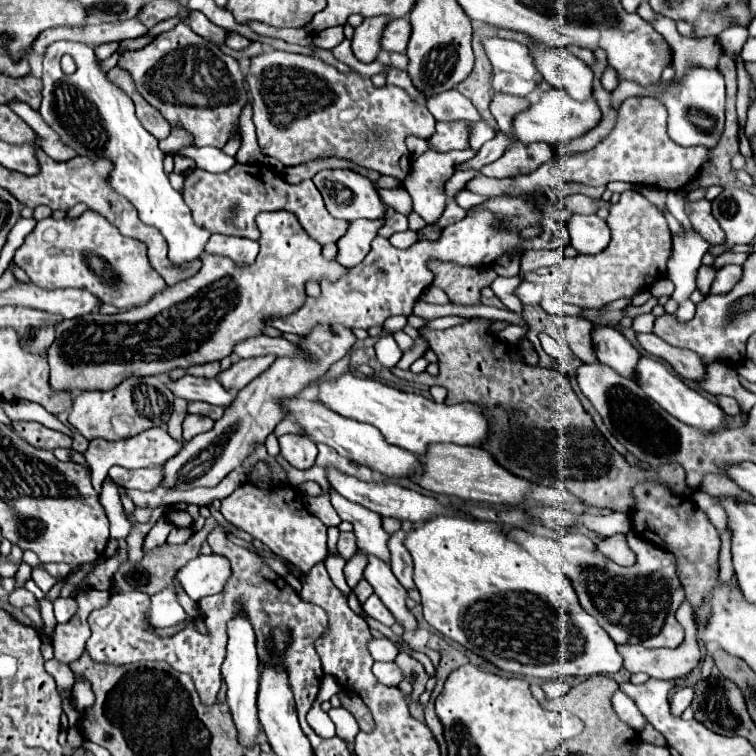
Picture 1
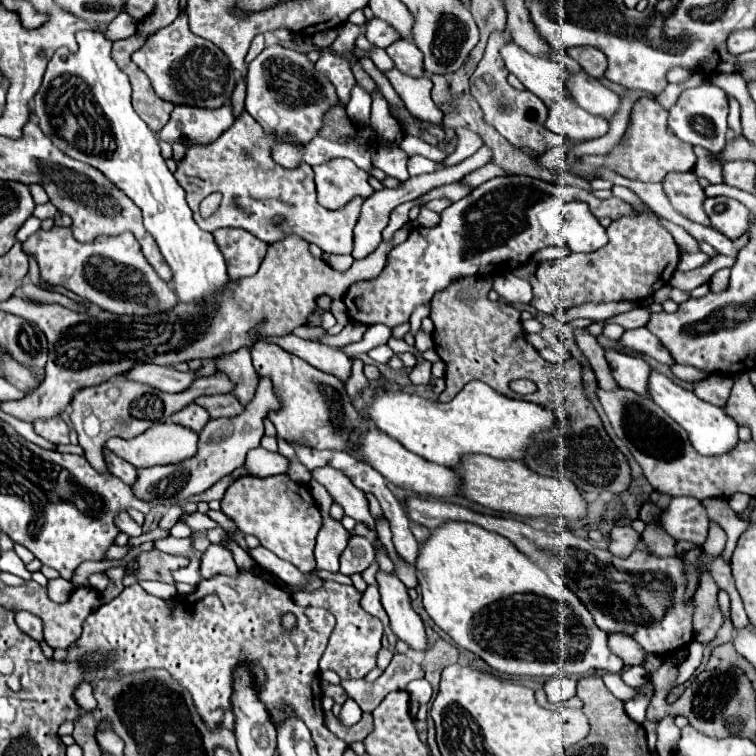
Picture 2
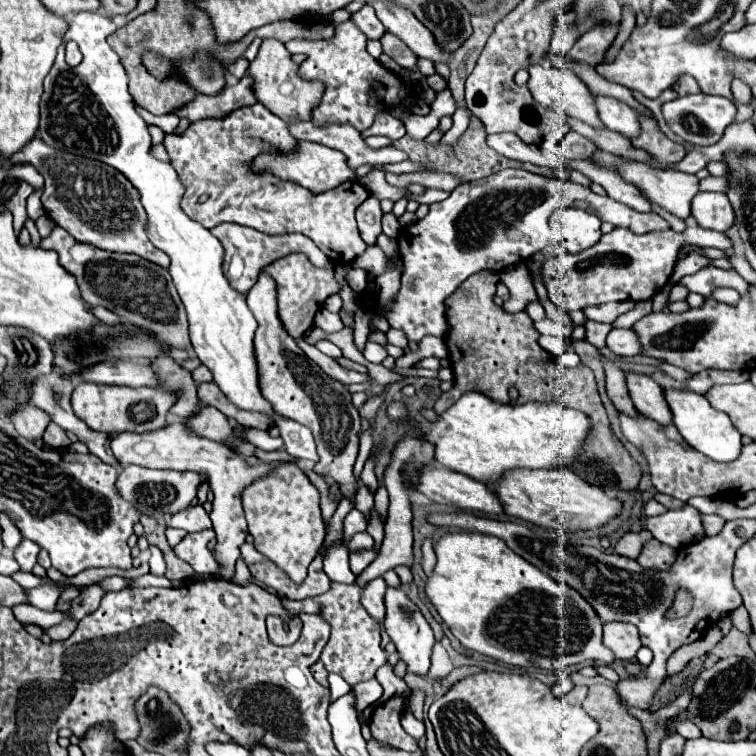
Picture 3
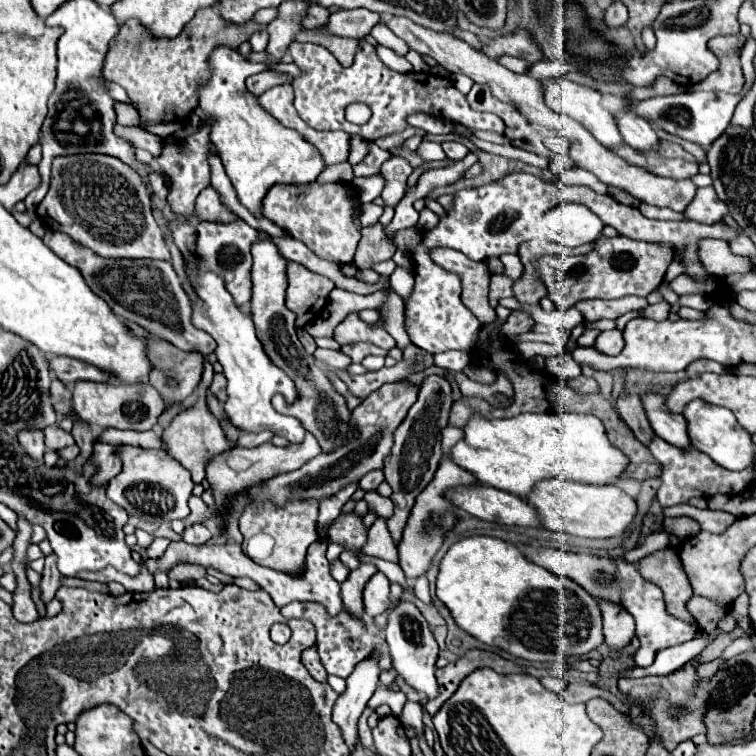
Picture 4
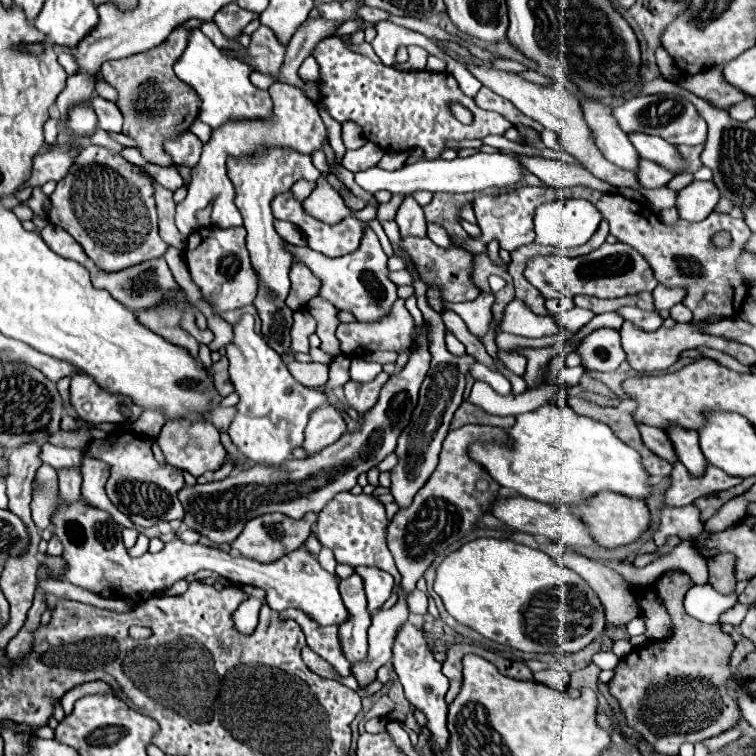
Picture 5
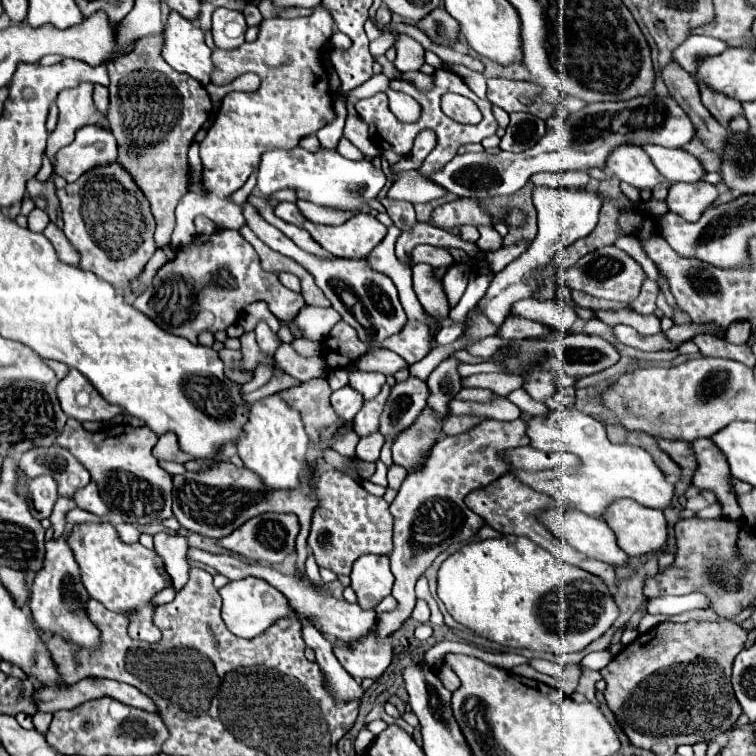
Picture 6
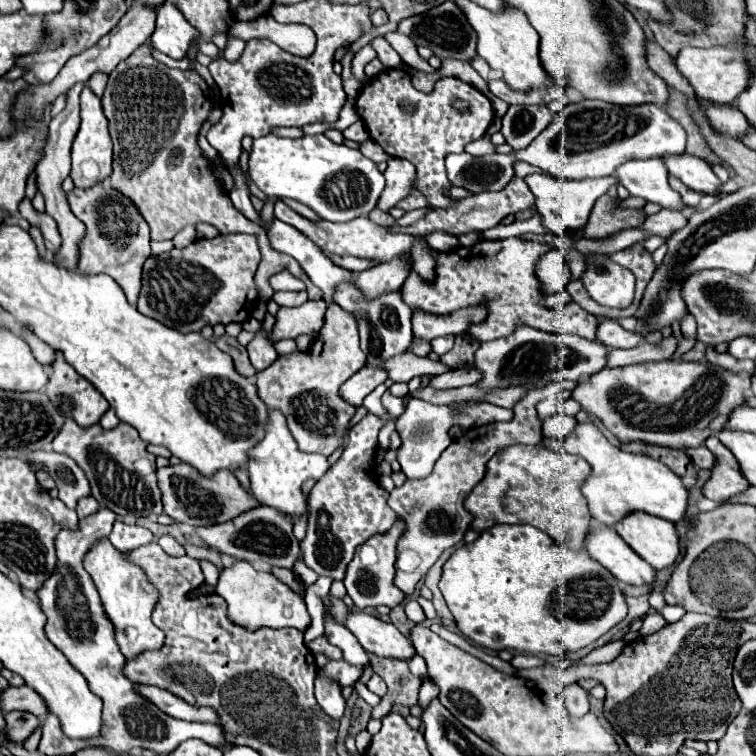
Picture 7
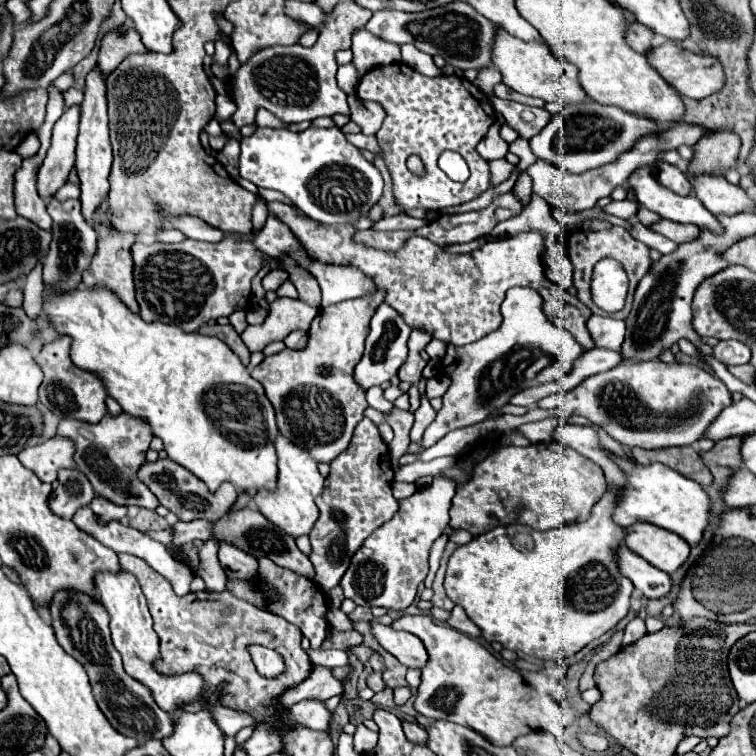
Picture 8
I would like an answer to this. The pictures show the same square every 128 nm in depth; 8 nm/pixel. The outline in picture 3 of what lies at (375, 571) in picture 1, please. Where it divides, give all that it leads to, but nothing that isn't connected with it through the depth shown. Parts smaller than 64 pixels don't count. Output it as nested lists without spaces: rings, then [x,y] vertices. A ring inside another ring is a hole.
[[[388,586],[386,596],[384,596],[384,604],[386,604],[384,628],[386,628],[388,636],[392,638],[392,642],[396,644],[400,660],[404,660],[408,664],[408,672],[426,674],[430,668],[430,654],[432,654],[432,646],[434,646],[434,634],[432,634],[430,624],[424,620],[418,606],[406,596],[406,592],[402,588]]]

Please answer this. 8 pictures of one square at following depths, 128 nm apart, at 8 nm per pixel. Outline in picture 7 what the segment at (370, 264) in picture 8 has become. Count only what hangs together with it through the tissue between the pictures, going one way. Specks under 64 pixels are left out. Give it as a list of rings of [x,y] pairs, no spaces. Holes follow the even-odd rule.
[[[282,200],[276,202],[276,218],[290,224],[290,226],[294,226],[304,236],[310,236],[310,240],[316,242],[316,246],[320,246],[322,250],[338,254],[338,256],[356,256],[356,258],[388,262],[388,260],[392,260],[392,256],[410,254],[412,240],[414,240],[410,234],[394,232],[390,226],[374,224],[368,216],[360,216],[360,218],[344,222],[344,224],[334,224],[334,222],[324,222],[324,220],[322,222],[310,222],[304,216],[296,214],[292,208],[288,208]],[[506,238],[506,240],[482,240],[470,248],[456,248],[452,250],[452,254],[436,254],[432,250],[432,256],[436,256],[436,280],[426,284],[424,280],[420,280],[420,276],[416,276],[416,272],[412,270],[408,280],[402,286],[402,296],[404,302],[410,308],[420,308],[424,312],[432,312],[432,314],[448,314],[460,308],[468,308],[468,306],[478,306],[478,304],[486,304],[488,308],[488,318],[482,324],[474,324],[470,326],[468,334],[486,342],[486,340],[494,340],[494,338],[504,338],[510,336],[516,326],[530,326],[542,332],[552,332],[552,334],[578,334],[582,338],[596,338],[596,328],[598,328],[598,318],[584,312],[576,302],[568,304],[564,310],[546,310],[540,308],[540,300],[544,298],[538,290],[538,282],[534,276],[534,264],[538,262],[540,254],[550,250],[552,246],[544,246],[544,244],[536,244],[536,242],[524,242],[520,238]]]

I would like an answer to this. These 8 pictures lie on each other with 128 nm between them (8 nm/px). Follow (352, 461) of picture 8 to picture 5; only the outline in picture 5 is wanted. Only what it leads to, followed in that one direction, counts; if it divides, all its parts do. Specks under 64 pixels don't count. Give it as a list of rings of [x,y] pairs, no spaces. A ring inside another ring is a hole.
[[[380,372],[368,384],[358,384],[354,380],[348,380],[344,384],[344,392],[346,392],[348,404],[354,406],[358,412],[366,412],[368,408],[372,408],[372,404],[376,404],[376,396],[378,396],[380,388],[384,386],[384,382],[388,382],[388,378],[390,378],[390,374]],[[340,492],[336,494],[324,510],[318,514],[316,522],[316,534],[322,546],[330,548],[336,554],[336,560],[340,564],[350,564],[350,566],[376,566],[394,576],[394,586],[400,586],[400,572],[396,570],[394,558],[388,552],[386,546],[386,512],[384,504],[374,500],[372,496],[366,494],[350,494],[350,492]]]

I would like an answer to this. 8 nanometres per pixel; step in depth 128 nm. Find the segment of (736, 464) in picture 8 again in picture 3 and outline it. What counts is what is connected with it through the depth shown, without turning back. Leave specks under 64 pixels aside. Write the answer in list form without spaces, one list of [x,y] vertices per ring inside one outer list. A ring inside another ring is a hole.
[[[602,358],[604,364],[604,372],[606,372],[606,392],[608,398],[612,400],[612,404],[616,406],[616,410],[620,412],[634,412],[634,404],[628,396],[626,384],[624,384],[624,372],[620,370],[620,366],[614,360]]]

